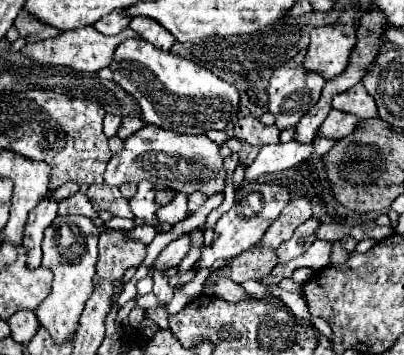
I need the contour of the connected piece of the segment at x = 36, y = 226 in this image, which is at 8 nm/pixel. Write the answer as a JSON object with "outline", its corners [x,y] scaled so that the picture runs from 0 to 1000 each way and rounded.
{"outline":[[[111,555],[77,600],[62,634],[62,668],[57,696],[67,701],[67,746],[72,758],[92,758],[101,746],[101,679],[106,651],[131,628],[141,611],[141,572]]]}

